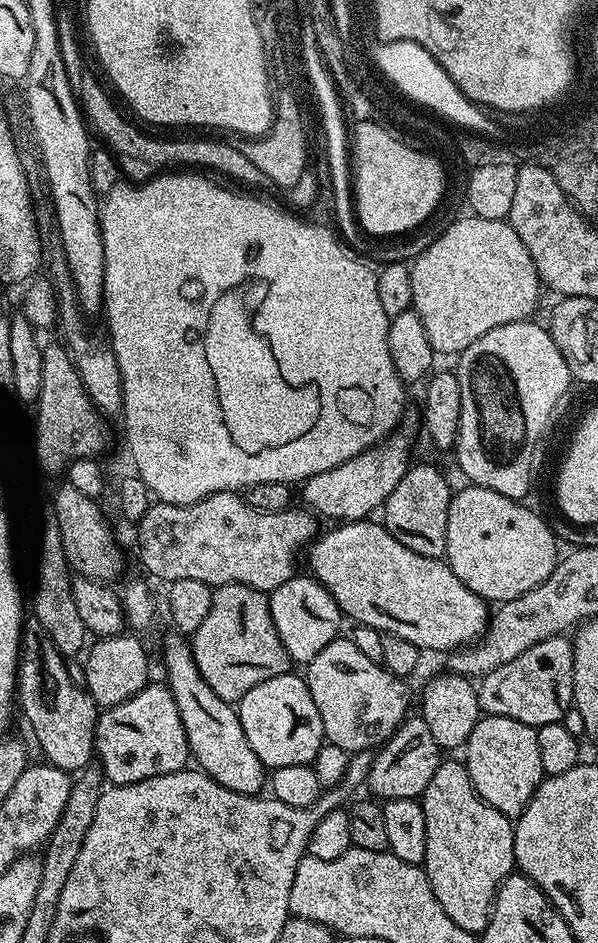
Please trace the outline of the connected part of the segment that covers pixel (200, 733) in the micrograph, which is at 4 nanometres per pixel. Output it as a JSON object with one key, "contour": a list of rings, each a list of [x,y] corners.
{"contour":[[[172,634],[164,644],[164,672],[166,683],[174,702],[178,706],[178,714],[182,718],[182,726],[188,735],[188,750],[193,761],[198,763],[199,771],[205,772],[211,780],[216,780],[226,790],[241,792],[247,796],[255,796],[266,784],[264,763],[250,750],[250,742],[246,742],[246,734],[242,730],[239,711],[226,703],[210,686],[198,670],[192,657],[192,645],[183,635]]]}

